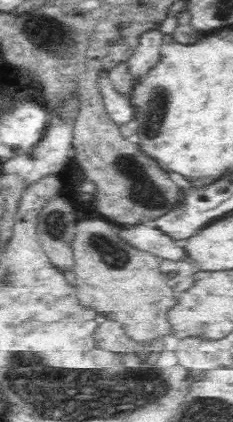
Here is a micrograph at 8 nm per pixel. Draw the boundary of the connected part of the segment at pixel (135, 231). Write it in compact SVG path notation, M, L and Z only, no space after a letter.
M152 224L119 227L116 234L120 240L124 240L124 243L141 252L152 253L153 256L174 259L174 261L184 257L184 251L177 242L168 238L158 228L152 227Z

